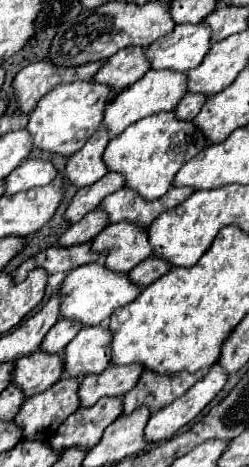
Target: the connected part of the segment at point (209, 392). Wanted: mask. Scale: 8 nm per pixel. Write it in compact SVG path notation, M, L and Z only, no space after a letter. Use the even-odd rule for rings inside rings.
M213 365L209 373L199 383L195 383L181 399L175 399L169 407L151 415L143 435L145 441L153 445L173 439L223 389L225 381L227 381L227 373L221 373L219 367Z

